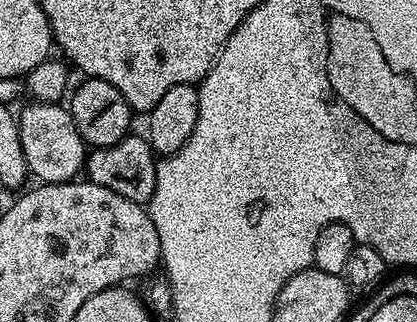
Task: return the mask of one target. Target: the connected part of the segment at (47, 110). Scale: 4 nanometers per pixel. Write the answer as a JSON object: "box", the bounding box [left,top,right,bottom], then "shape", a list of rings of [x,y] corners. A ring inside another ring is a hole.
{"box":[17,102,88,184],"shape":[[[56,102],[29,103],[17,115],[20,144],[24,144],[24,160],[28,160],[31,175],[42,184],[75,181],[83,173],[88,147],[72,120],[69,109]]]}

